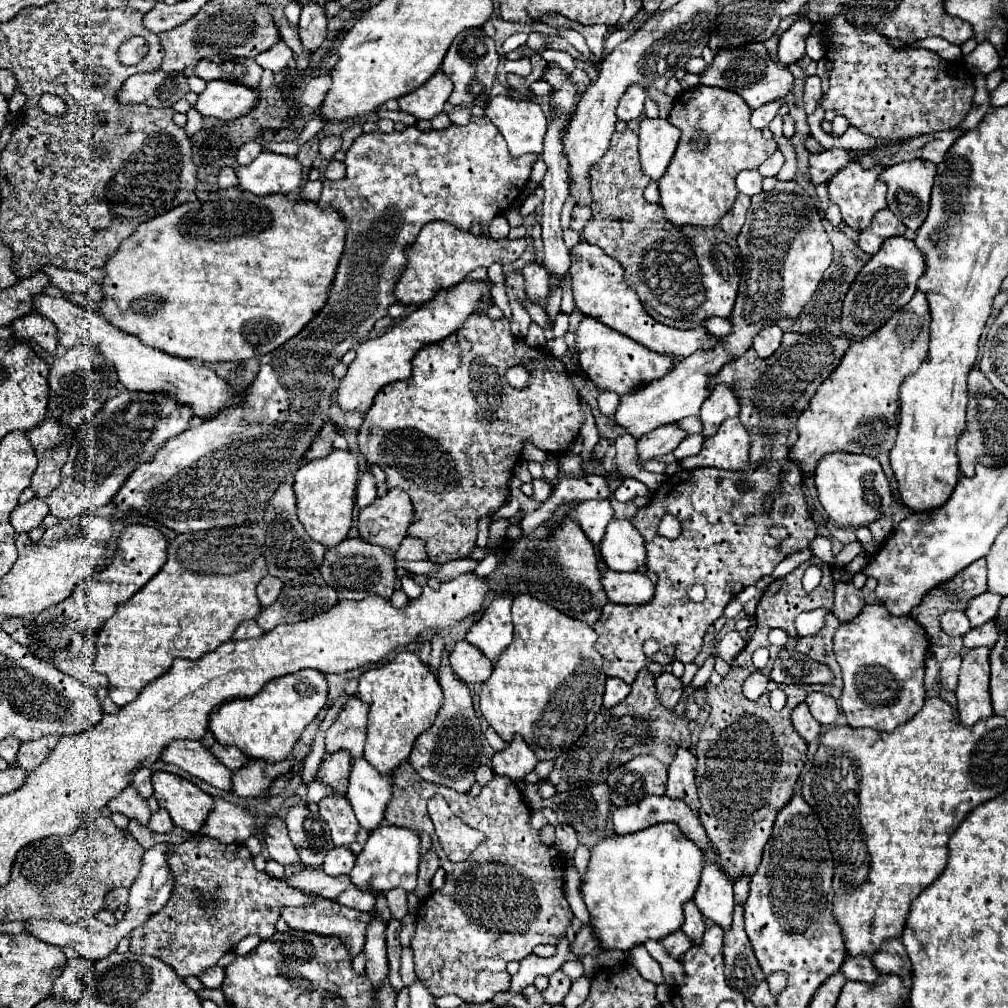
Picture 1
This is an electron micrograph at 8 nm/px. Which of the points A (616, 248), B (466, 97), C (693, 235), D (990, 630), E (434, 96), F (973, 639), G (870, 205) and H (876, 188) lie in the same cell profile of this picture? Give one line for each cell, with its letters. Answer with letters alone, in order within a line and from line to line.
A C
B
D F
E
G H

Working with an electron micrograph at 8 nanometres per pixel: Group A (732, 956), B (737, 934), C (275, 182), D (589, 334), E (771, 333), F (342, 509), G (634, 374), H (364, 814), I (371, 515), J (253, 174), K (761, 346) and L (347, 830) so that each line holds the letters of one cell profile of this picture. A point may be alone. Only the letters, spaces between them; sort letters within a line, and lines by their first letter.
A B
C J
D G
E K
F
H
I
L

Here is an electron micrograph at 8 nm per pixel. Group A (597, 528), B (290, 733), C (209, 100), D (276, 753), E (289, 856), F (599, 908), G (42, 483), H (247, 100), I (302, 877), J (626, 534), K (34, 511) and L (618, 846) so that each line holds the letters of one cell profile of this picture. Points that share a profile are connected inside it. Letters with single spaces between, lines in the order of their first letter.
A
B D
C H
E
F L
G
I
J
K

